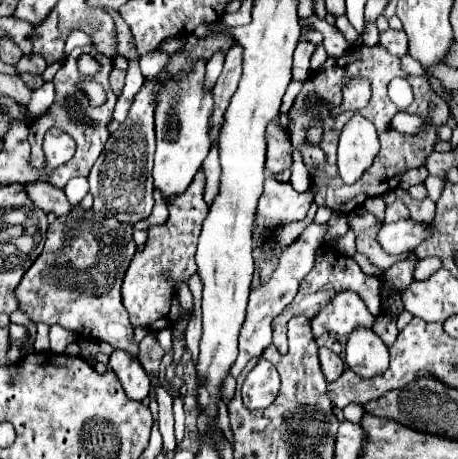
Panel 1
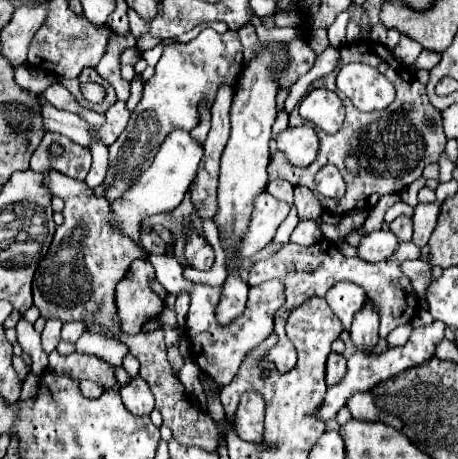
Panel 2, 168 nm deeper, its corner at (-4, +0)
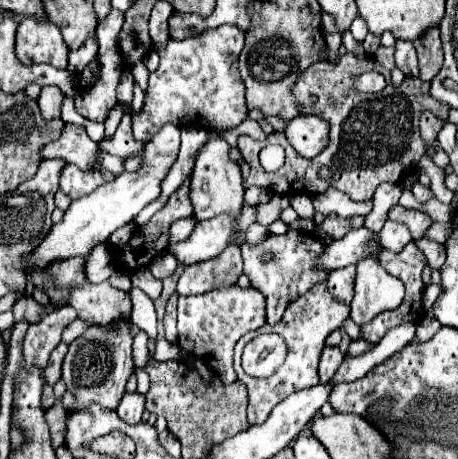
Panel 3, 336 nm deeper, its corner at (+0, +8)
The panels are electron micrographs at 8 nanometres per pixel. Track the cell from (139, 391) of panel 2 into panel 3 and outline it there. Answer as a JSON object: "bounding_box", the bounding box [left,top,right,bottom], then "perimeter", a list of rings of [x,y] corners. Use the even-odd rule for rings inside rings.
{"bounding_box":[117,392,145,424],"perimeter":[[[125,392],[125,396],[119,402],[117,414],[119,418],[123,418],[127,424],[139,424],[141,422],[141,414],[145,410],[145,396],[141,396],[139,392]]]}

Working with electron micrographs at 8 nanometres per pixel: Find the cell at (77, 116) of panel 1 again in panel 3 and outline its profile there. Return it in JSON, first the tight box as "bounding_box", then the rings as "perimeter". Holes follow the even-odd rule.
{"bounding_box":[43,123,97,170],"perimeter":[[[66,123],[59,140],[43,146],[43,158],[63,158],[81,170],[93,170],[97,160],[97,142],[87,136],[83,126]]]}

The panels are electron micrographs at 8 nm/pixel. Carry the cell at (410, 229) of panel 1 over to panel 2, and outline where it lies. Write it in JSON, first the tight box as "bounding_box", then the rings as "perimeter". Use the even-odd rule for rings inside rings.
{"bounding_box":[359,230,399,262],"perimeter":[[[377,230],[363,236],[359,244],[359,258],[365,262],[381,262],[389,258],[399,246],[397,236],[391,230]]]}

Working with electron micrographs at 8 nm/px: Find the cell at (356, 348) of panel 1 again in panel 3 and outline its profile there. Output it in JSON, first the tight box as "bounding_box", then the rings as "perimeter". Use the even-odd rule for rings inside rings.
{"bounding_box":[351,234,405,326],"perimeter":[[[375,234],[375,242],[377,242],[377,248],[357,264],[351,318],[359,326],[371,322],[379,312],[395,310],[405,296],[403,282],[399,278],[393,278],[379,266],[379,260],[377,260],[377,254],[381,250],[379,234]]]}

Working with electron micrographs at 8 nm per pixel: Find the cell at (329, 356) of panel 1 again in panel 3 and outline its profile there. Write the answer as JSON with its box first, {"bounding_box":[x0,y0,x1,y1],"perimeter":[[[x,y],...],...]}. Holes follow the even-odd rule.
{"bounding_box":[319,348,343,382],"perimeter":[[[325,348],[321,354],[321,362],[319,362],[319,378],[321,382],[329,382],[333,378],[333,374],[337,372],[337,368],[343,362],[343,354],[339,352],[339,348]]]}

